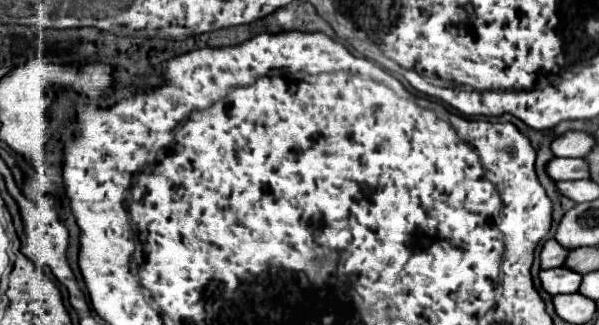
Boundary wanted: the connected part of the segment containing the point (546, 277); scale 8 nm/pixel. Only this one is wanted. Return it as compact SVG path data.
M555 267L541 271L541 285L547 293L559 295L559 293L575 293L583 281L583 275L567 269L567 267Z

